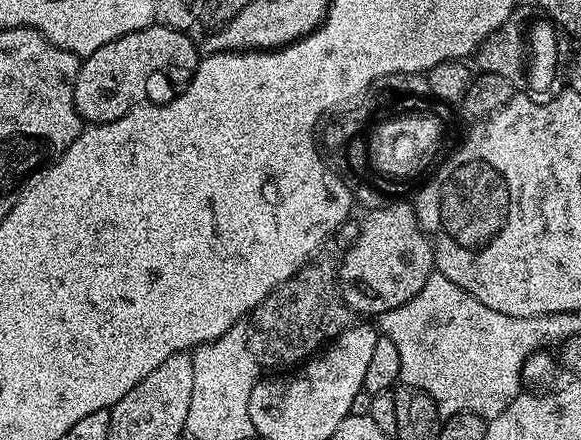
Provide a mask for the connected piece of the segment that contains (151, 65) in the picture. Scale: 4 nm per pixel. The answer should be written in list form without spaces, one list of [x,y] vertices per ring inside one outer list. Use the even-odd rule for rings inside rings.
[[[153,24],[110,44],[102,44],[98,52],[81,61],[76,77],[74,100],[81,119],[88,124],[118,120],[127,110],[133,110],[147,99],[144,97],[148,94],[148,81],[159,70],[169,70],[176,82],[191,79],[202,54],[187,37],[183,30]]]

